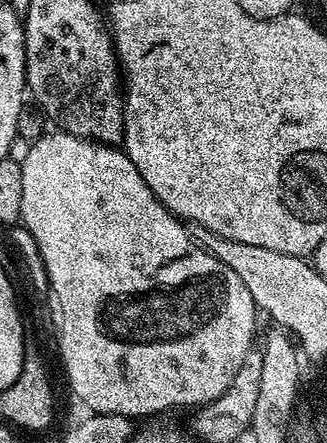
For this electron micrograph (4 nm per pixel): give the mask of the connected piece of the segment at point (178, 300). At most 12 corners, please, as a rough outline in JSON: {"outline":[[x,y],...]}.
{"outline":[[31,143],[21,223],[91,413],[232,386],[236,270],[121,147]]}

